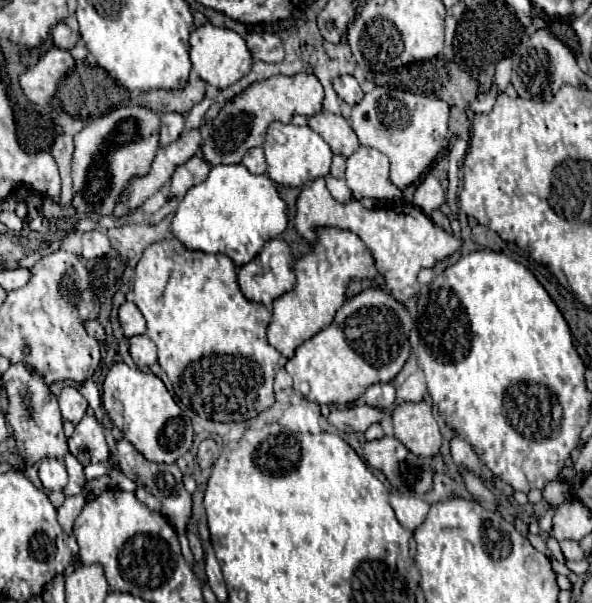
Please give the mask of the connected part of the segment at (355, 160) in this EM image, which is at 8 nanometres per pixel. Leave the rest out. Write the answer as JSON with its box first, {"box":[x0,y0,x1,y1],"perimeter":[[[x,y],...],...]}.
{"box":[346,147,402,201],"perimeter":[[[360,147],[346,159],[346,183],[352,199],[370,197],[376,201],[392,201],[402,197],[402,191],[390,181],[390,161],[376,149]]]}

